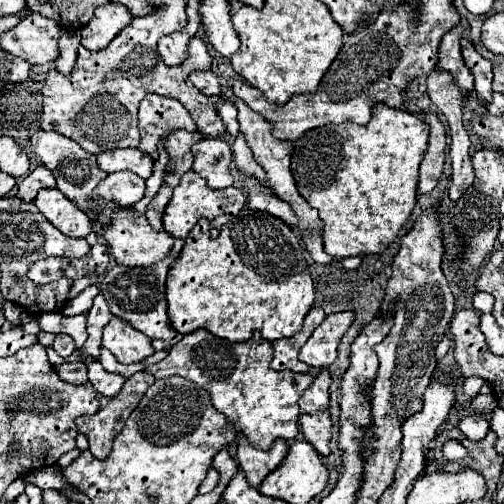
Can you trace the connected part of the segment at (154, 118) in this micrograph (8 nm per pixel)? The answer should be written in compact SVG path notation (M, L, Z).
M150 94L140 102L138 118L140 118L138 130L142 136L138 148L142 152L148 152L154 160L158 160L156 144L160 136L178 128L196 130L194 120L178 100L170 100L158 94Z

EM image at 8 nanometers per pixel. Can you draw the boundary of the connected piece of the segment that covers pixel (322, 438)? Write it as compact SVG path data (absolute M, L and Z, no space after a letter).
M328 410L314 412L314 414L300 412L298 420L300 420L304 440L310 442L314 450L318 450L318 454L328 456L330 454L330 434L332 434L332 422L330 422Z

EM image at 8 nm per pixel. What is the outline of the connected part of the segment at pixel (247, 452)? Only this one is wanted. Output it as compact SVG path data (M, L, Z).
M246 438L238 440L238 464L246 472L246 478L252 486L260 486L268 472L274 472L282 464L286 452L288 452L286 440L276 440L272 450L258 450L250 446Z

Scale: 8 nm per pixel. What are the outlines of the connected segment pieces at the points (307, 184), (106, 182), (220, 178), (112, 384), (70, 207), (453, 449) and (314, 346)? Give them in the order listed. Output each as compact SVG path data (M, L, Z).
M378 104L374 108L372 120L364 126L354 122L328 124L306 132L298 142L294 142L292 154L292 174L300 196L318 210L324 222L324 250L334 258L378 254L396 240L402 224L412 214L416 204L418 186L418 166L426 154L428 146L428 124L418 120L418 116L388 108Z
M114 172L108 174L90 194L92 200L104 198L106 202L114 202L120 206L132 206L144 198L144 180L134 176L132 172Z
M204 138L202 142L196 142L192 146L194 154L194 166L192 170L200 174L210 190L222 190L232 186L232 152L230 146L224 140L218 138Z
M86 360L86 366L88 366L90 384L92 384L92 388L94 388L100 396L112 398L114 394L118 394L118 390L120 390L122 384L124 384L124 378L122 378L122 376L118 376L118 374L108 374L98 360Z
M58 188L40 190L34 198L34 204L38 206L38 212L50 220L62 234L72 238L86 238L92 232L92 224L88 216L76 208L74 202L70 202Z
M450 440L450 442L444 444L444 456L446 456L450 462L462 460L466 454L468 454L468 450L466 450L460 442L456 442L456 440Z
M336 312L328 314L326 320L312 332L308 342L300 348L298 358L314 368L328 368L336 360L336 348L342 334L354 320L354 312Z

